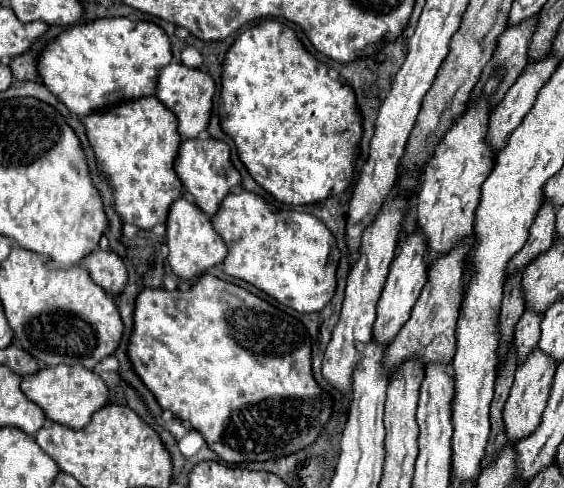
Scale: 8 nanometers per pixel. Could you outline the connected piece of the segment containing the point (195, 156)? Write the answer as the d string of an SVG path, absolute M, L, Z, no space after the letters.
M194 138L194 140L182 140L178 148L178 156L174 160L174 172L182 180L182 186L194 196L196 206L206 212L206 216L216 214L220 202L226 198L226 194L232 188L240 186L240 174L230 162L230 150L226 142L214 140L214 138Z

